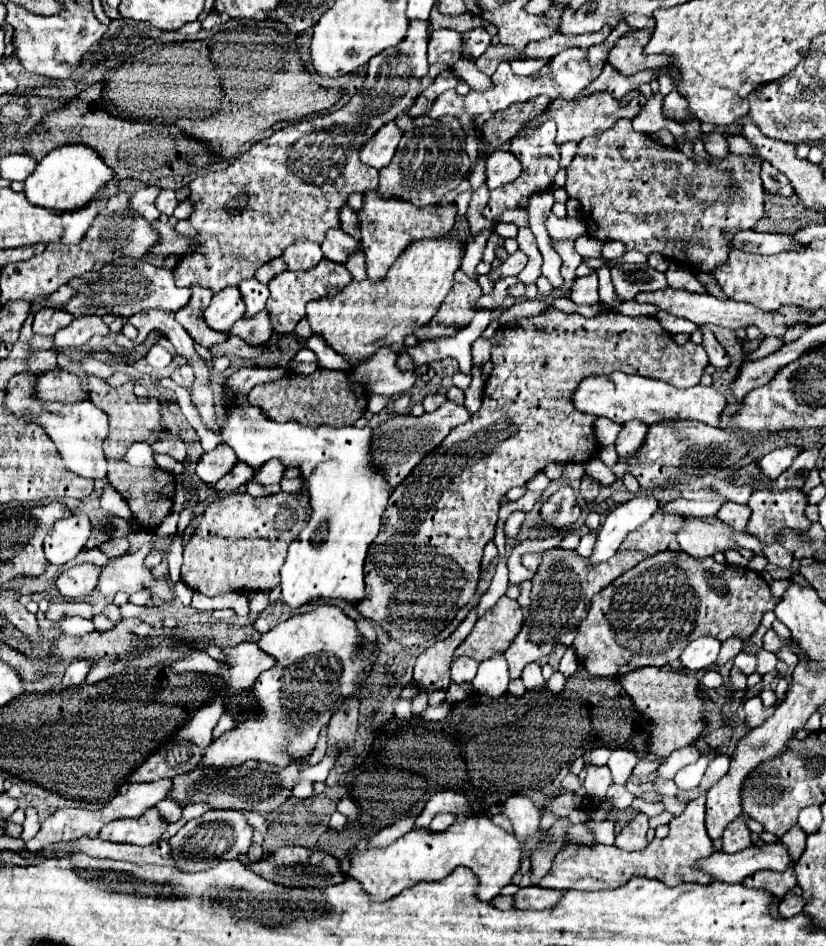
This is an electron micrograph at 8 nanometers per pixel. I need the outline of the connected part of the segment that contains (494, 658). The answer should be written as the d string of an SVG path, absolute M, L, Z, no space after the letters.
M493 653L489 659L479 663L477 675L471 685L481 695L499 697L507 691L507 683L509 683L507 659L503 653Z

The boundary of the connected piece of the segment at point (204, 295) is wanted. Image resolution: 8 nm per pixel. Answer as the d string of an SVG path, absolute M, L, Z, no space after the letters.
M191 287L193 295L189 303L175 313L175 319L183 325L183 329L191 335L191 339L203 347L211 347L215 343L223 343L229 335L227 333L217 333L207 327L203 319L203 311L211 301L211 291L205 291L203 287Z

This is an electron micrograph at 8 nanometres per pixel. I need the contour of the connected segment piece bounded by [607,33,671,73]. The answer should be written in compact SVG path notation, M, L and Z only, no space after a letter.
M629 33L619 37L619 41L613 45L607 57L607 63L611 63L623 73L641 71L645 67L663 67L669 65L669 61L671 61L669 55L645 55L643 45L633 41L633 35Z

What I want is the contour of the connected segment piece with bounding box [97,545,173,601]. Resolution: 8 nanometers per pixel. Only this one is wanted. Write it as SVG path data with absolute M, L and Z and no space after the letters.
M143 545L135 553L125 553L121 557L111 559L101 569L97 589L103 595L115 595L117 591L133 593L133 591L139 591L143 587L149 587L157 597L169 601L173 597L173 593L169 589L167 577L155 579L151 575L151 571L143 565L143 559L147 553L150 553L150 549L151 545Z

